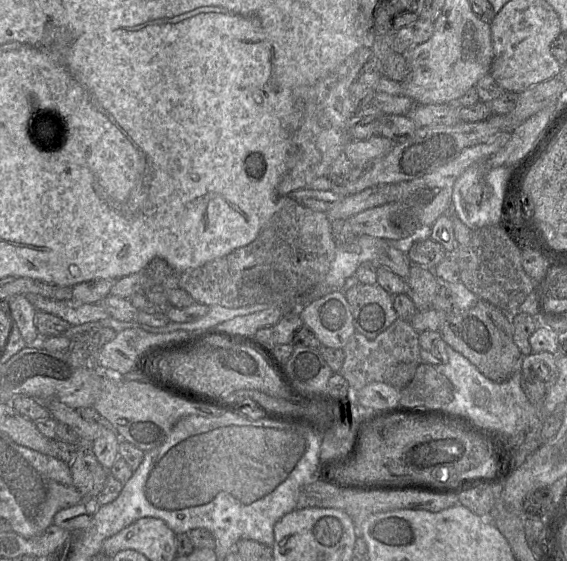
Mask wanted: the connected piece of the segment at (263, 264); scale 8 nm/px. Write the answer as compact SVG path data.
M288 195L279 196L276 212L254 241L222 258L181 273L179 287L190 294L196 303L209 307L220 305L227 308L239 308L266 304L269 307L289 307L291 310L299 310L307 303L307 293L322 282L328 273L335 252L336 241L325 212L305 207Z

